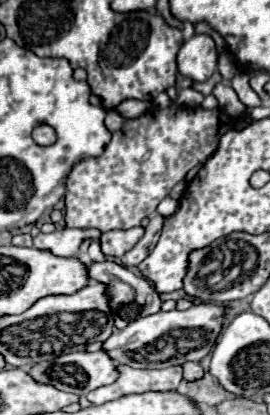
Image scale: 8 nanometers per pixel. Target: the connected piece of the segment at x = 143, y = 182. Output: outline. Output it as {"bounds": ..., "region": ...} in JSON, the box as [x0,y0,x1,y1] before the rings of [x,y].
{"bounds":[66,105,230,233],"region":[[[170,105],[170,107],[166,107],[166,109],[152,109],[152,111],[148,111],[148,113],[140,115],[140,117],[136,117],[136,119],[128,119],[128,121],[122,125],[122,129],[112,135],[110,145],[106,145],[106,149],[104,149],[104,153],[102,153],[100,157],[88,157],[88,159],[80,161],[78,165],[74,165],[72,173],[68,175],[68,181],[66,181],[66,227],[76,227],[76,229],[100,229],[102,233],[104,233],[104,231],[112,231],[112,229],[122,229],[122,231],[124,231],[124,229],[138,227],[144,217],[150,217],[150,215],[156,211],[158,203],[160,203],[164,197],[168,197],[168,193],[172,191],[172,187],[174,187],[176,183],[180,183],[180,181],[184,179],[184,175],[186,175],[190,169],[194,169],[196,165],[204,163],[204,161],[214,153],[216,143],[218,143],[218,139],[220,139],[220,127],[224,127],[226,123],[230,123],[230,119],[228,119],[228,115],[224,115],[222,109],[202,109],[202,107],[198,107],[198,109],[188,109],[188,107],[182,107],[182,105]]]}

